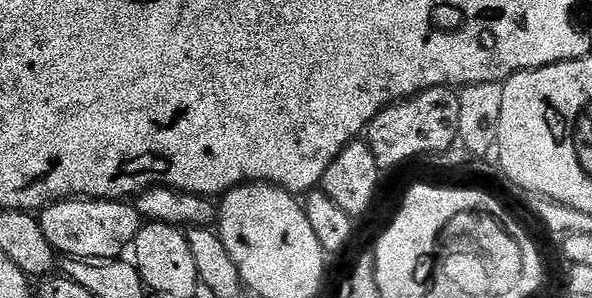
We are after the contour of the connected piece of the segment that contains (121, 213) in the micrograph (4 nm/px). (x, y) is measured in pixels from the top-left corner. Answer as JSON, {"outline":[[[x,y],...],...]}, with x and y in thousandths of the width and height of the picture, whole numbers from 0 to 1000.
{"outline":[[[113,668],[69,705],[71,772],[93,852],[111,869],[157,869],[177,883],[208,859],[243,752],[225,685],[211,671]]]}

